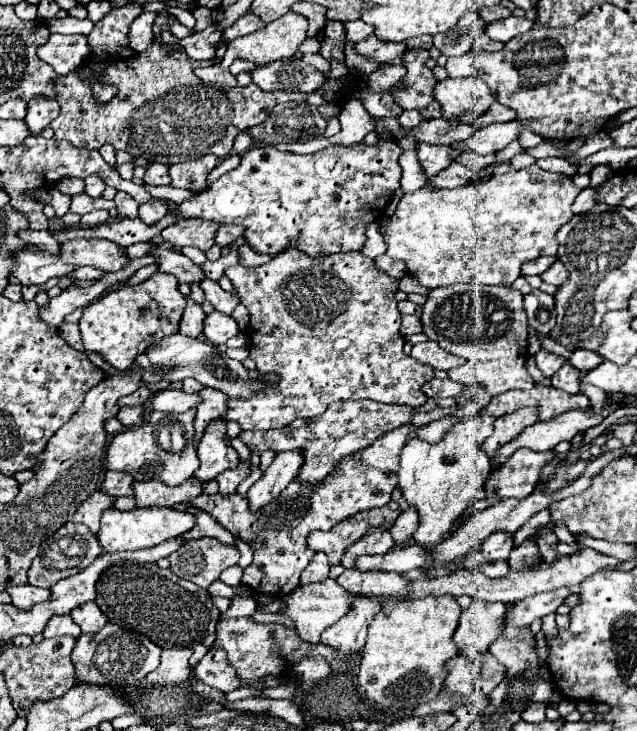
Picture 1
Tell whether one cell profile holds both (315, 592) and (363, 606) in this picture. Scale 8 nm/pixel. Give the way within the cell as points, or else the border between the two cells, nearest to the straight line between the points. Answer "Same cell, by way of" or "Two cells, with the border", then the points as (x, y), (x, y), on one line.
Two cells, with the border (332, 626), (334, 625), (334, 623), (338, 622), (338, 619), (341, 619), (349, 611), (350, 603), (353, 602), (353, 598), (355, 598), (356, 595)

